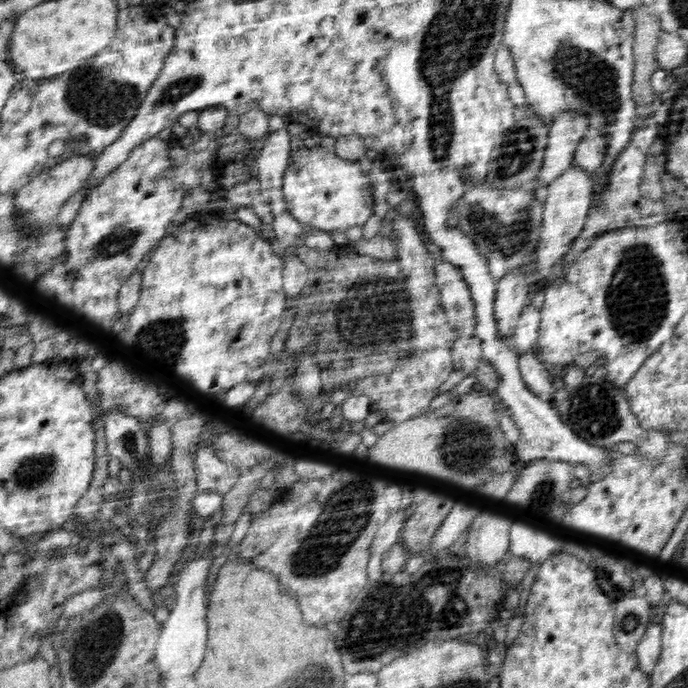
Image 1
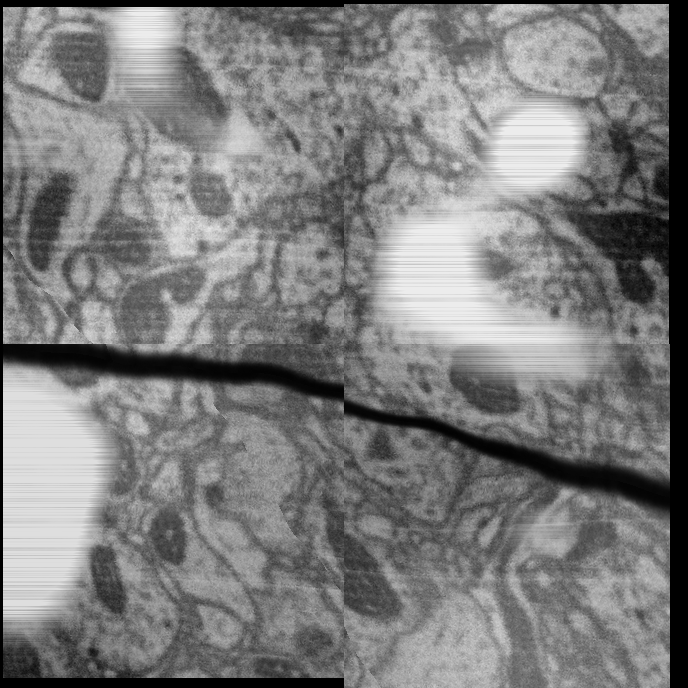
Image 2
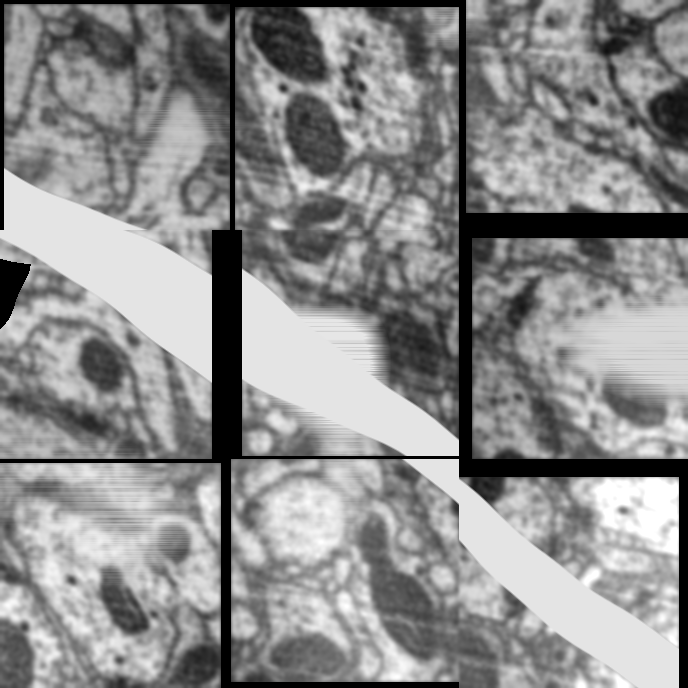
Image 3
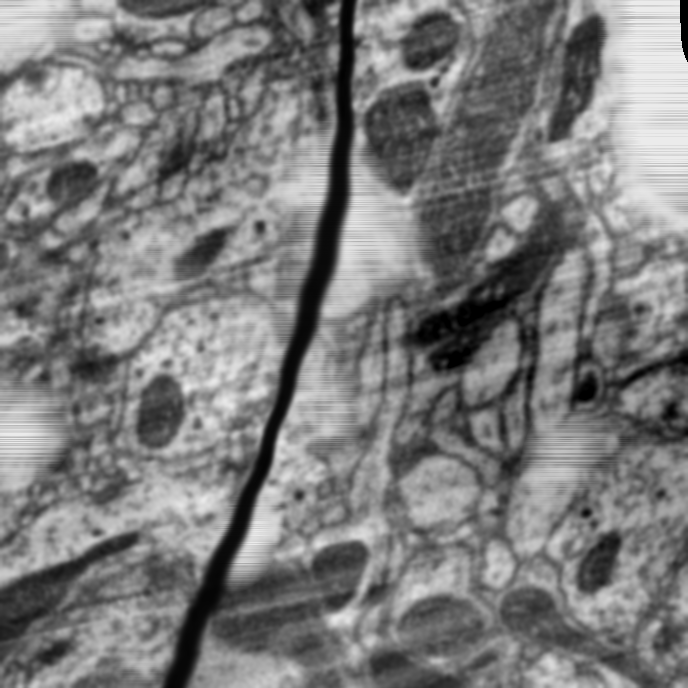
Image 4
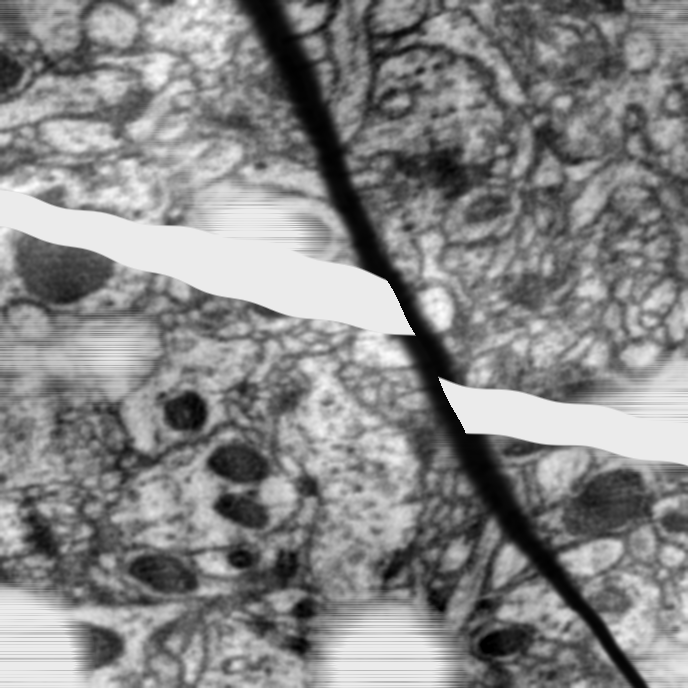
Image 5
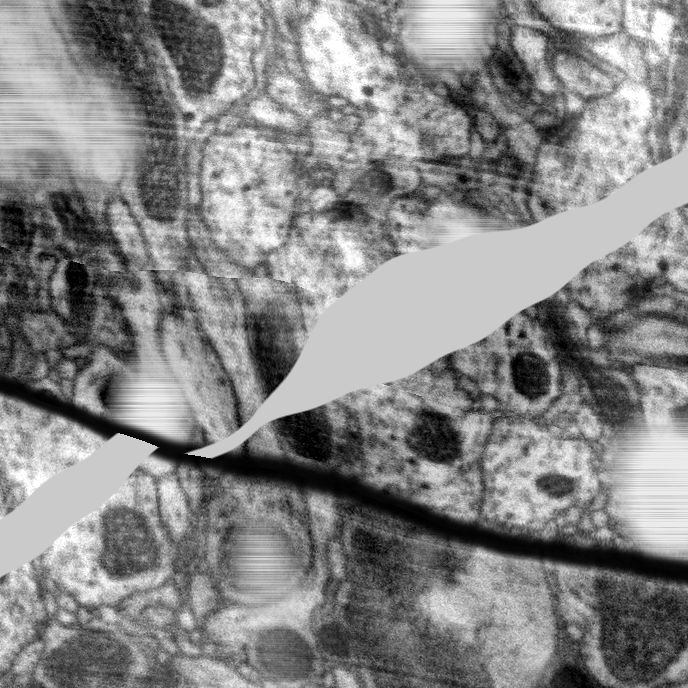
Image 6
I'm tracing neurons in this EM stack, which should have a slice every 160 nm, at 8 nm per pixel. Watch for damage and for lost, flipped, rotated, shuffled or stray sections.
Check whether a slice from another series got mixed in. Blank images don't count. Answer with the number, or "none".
5

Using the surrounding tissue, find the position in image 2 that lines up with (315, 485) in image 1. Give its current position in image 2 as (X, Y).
(379, 545)

